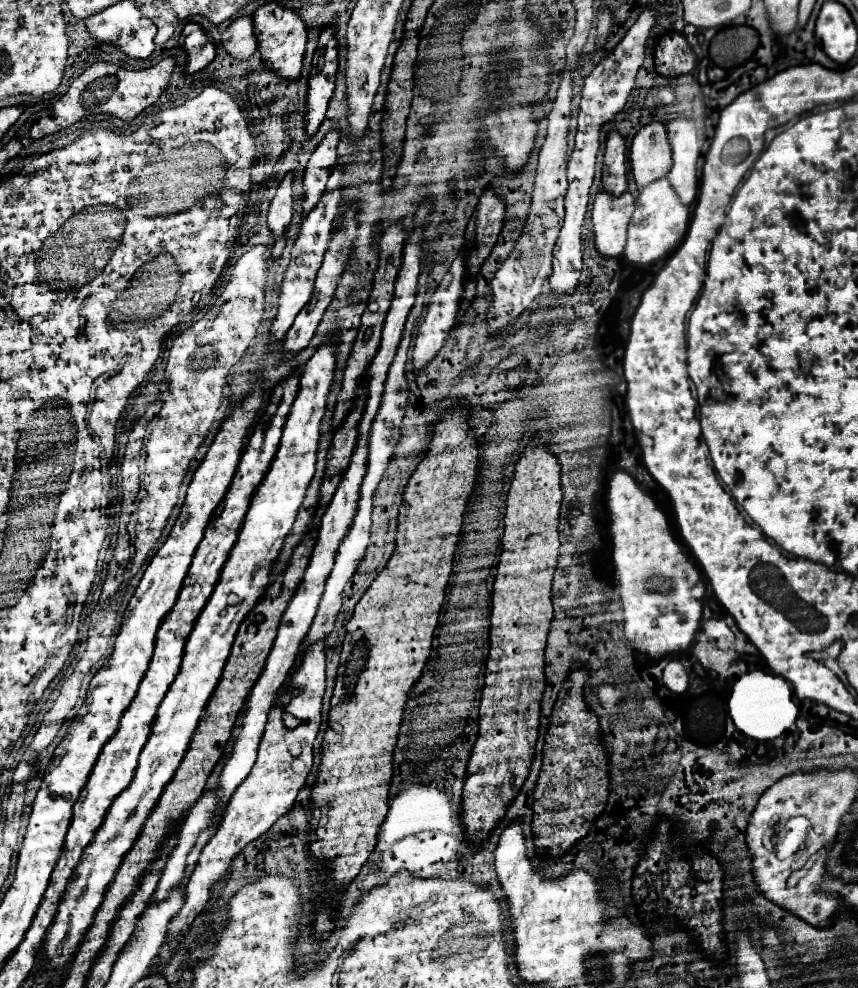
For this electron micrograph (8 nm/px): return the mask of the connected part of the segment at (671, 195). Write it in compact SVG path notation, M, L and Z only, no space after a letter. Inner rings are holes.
M666 178L648 184L646 188L640 190L640 196L636 200L636 210L628 224L628 242L624 248L624 260L634 266L648 266L670 256L684 240L684 234L688 230L688 220L690 220L688 208L680 202L680 198L676 196Z

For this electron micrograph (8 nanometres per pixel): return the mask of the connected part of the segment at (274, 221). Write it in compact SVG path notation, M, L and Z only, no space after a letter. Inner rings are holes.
M288 174L280 186L278 192L274 196L274 200L270 202L270 210L268 210L268 228L274 236L274 240L280 240L290 224L292 218L292 174Z

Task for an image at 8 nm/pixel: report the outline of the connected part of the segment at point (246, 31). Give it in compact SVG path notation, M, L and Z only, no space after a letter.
M250 16L236 18L220 36L224 50L238 60L248 60L256 52L256 38L254 38L254 24Z

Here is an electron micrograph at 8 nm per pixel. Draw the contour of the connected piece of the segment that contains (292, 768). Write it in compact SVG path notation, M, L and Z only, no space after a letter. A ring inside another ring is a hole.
M316 644L316 648L312 648L312 652L304 656L304 664L300 664L300 672L292 676L292 684L300 688L300 696L292 696L288 704L274 704L270 708L266 730L264 730L264 736L258 748L258 760L252 772L240 784L240 788L236 788L236 792L232 794L232 800L226 806L218 832L210 838L210 842L204 846L200 854L194 874L190 876L190 882L186 886L184 908L178 912L178 916L168 926L168 936L166 936L166 944L160 950L160 960L166 960L172 956L172 950L178 946L178 938L188 930L192 920L200 914L200 910L208 902L212 884L216 884L226 874L232 860L244 850L246 844L254 842L258 836L268 832L270 826L292 808L298 796L298 790L304 786L308 772L312 768L312 744L314 744L314 738L322 722L320 712L322 712L322 696L326 688L324 656L326 656L326 644ZM284 712L300 720L300 724L294 730L288 730L284 726L282 722Z

